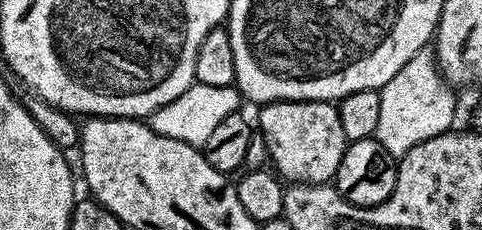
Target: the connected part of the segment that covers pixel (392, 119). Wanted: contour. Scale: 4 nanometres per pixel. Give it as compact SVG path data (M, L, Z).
M433 48L421 49L388 83L382 90L380 99L380 123L376 123L374 137L396 159L412 147L424 143L441 133L451 132L454 121L454 112L458 109L458 101L454 98L455 90L449 81L442 76L438 68L436 53Z

